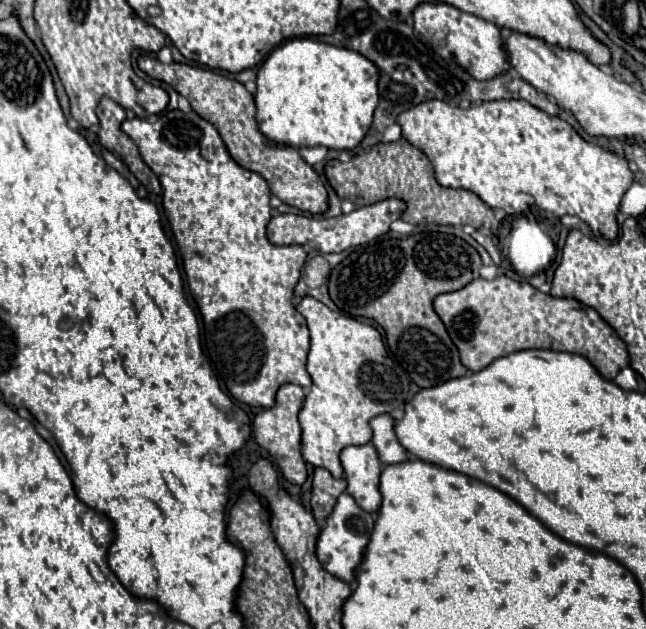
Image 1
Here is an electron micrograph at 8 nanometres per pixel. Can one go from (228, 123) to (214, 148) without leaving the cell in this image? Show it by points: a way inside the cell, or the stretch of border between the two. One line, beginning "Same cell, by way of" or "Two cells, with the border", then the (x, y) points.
Two cells, with the border (192, 109), (201, 118), (213, 124), (221, 135), (231, 158), (239, 166), (251, 170), (251, 172), (256, 172), (265, 179), (272, 194)

